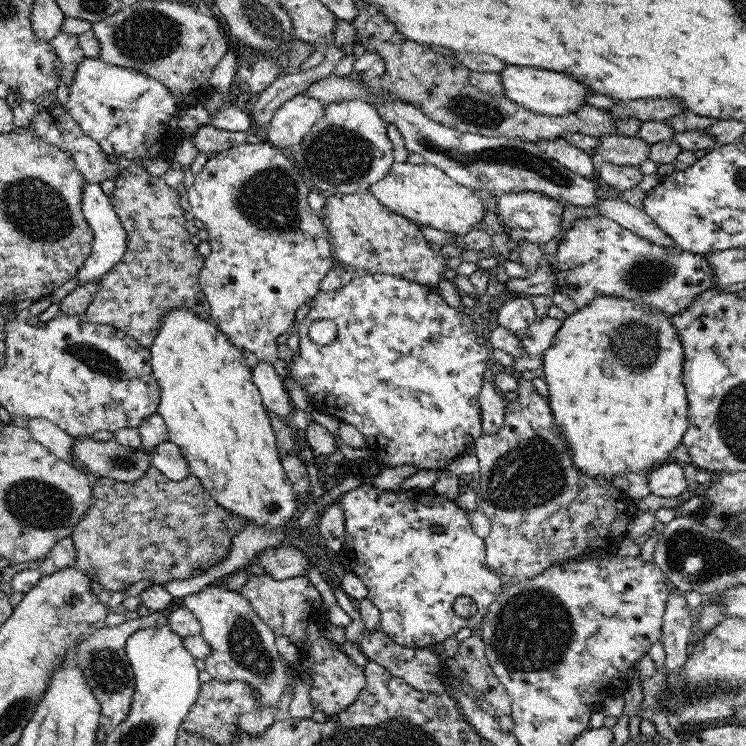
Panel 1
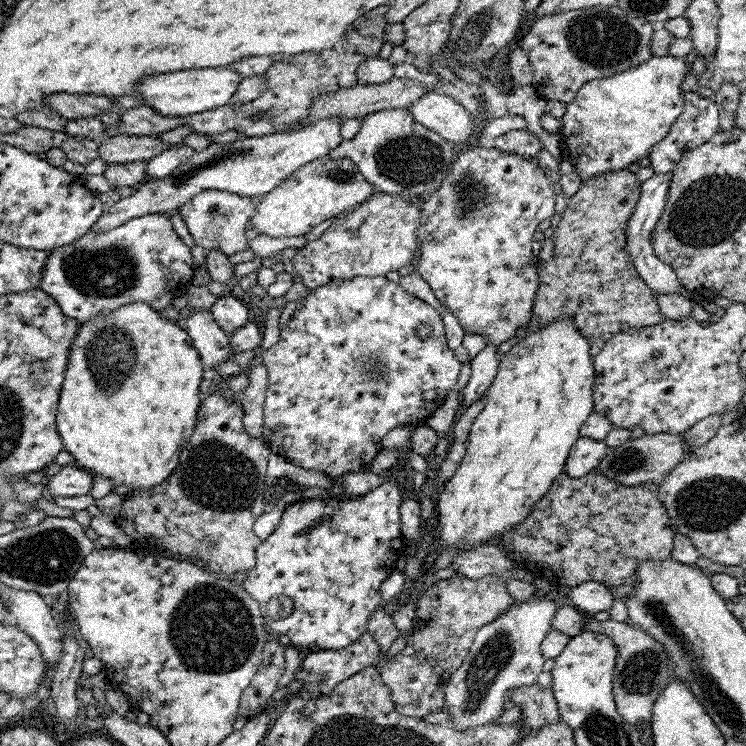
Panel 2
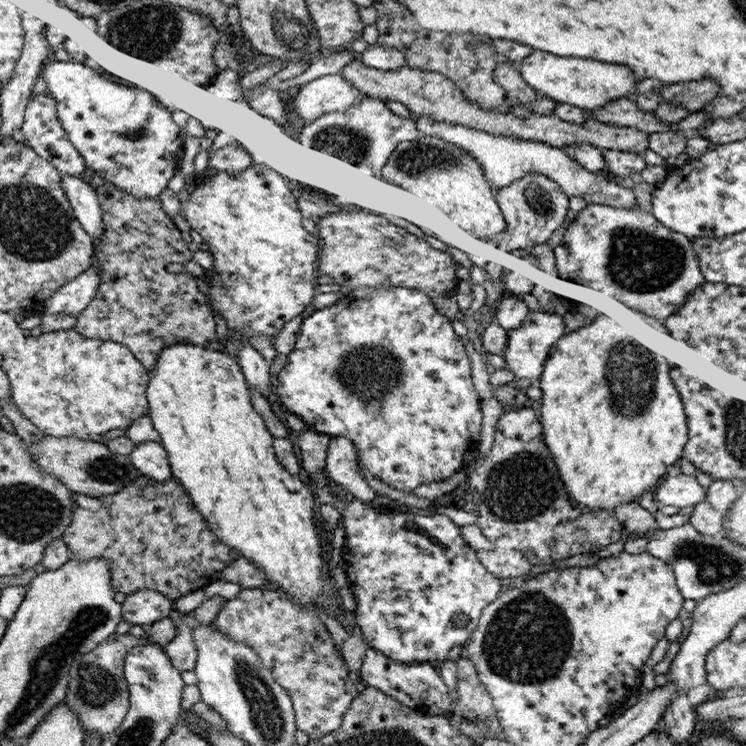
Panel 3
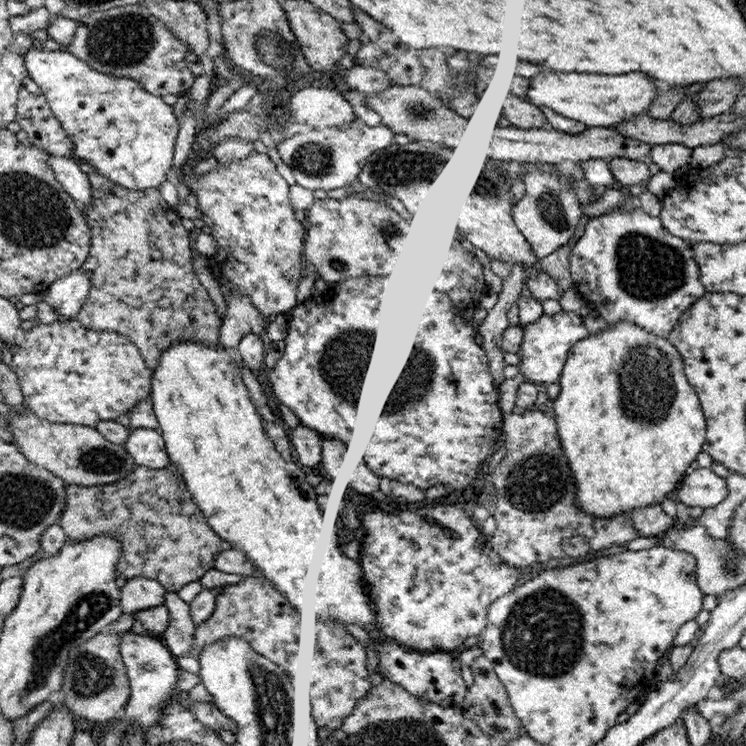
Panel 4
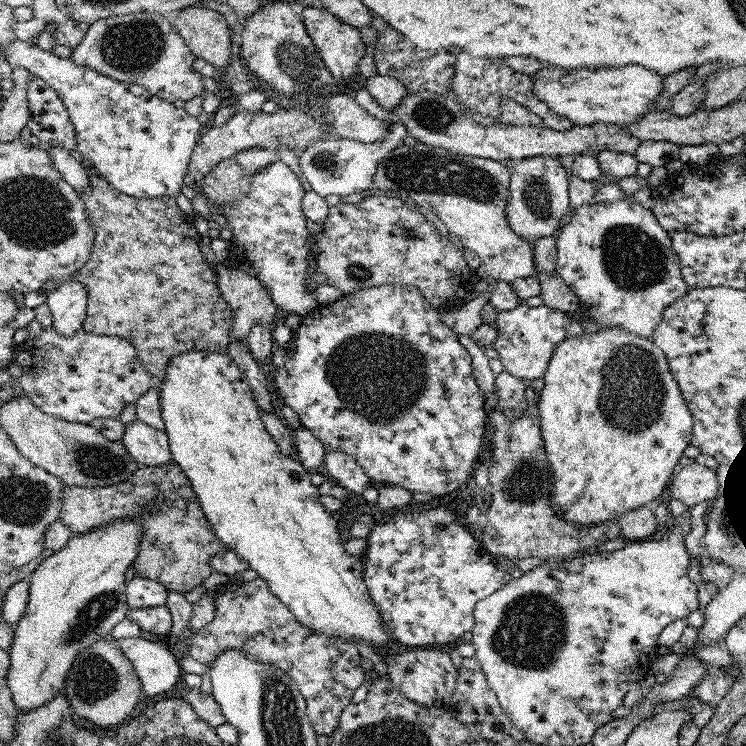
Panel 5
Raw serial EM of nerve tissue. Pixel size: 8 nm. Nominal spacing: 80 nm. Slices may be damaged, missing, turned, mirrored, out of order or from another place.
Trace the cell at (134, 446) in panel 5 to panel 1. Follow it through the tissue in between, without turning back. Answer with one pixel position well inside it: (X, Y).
(167, 457)

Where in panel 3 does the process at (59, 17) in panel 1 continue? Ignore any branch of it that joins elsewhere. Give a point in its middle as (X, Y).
(14, 99)

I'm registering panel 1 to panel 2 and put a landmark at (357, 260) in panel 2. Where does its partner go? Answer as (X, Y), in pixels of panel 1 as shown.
(388, 260)

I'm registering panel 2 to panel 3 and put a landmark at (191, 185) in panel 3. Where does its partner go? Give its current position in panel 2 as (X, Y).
(548, 173)

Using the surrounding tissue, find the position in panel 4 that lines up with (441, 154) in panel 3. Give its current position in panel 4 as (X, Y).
(419, 164)

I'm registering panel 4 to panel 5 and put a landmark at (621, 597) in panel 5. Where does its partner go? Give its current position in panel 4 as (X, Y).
(633, 600)

